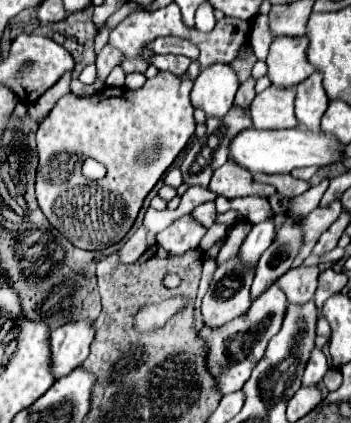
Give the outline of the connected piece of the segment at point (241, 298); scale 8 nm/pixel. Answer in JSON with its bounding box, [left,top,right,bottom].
[202,258,254,328]

